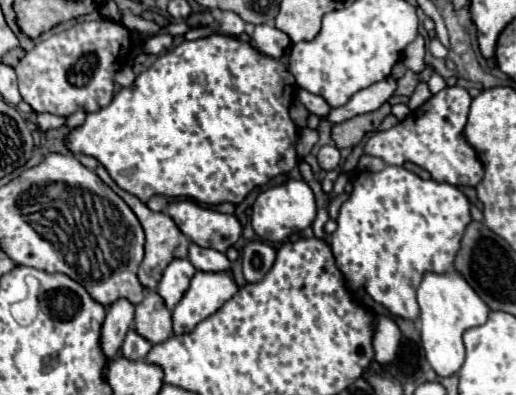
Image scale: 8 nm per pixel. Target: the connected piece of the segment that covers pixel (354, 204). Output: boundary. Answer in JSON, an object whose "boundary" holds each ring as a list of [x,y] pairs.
{"boundary":[[[385,166],[381,172],[357,174],[357,178],[353,180],[351,198],[341,206],[337,230],[329,238],[329,246],[349,290],[363,286],[367,294],[377,304],[383,304],[393,316],[415,320],[419,318],[419,306],[415,300],[419,282],[427,272],[447,274],[453,270],[453,260],[459,252],[459,242],[469,222],[469,200],[459,188],[433,180],[421,180],[401,166]]]}

